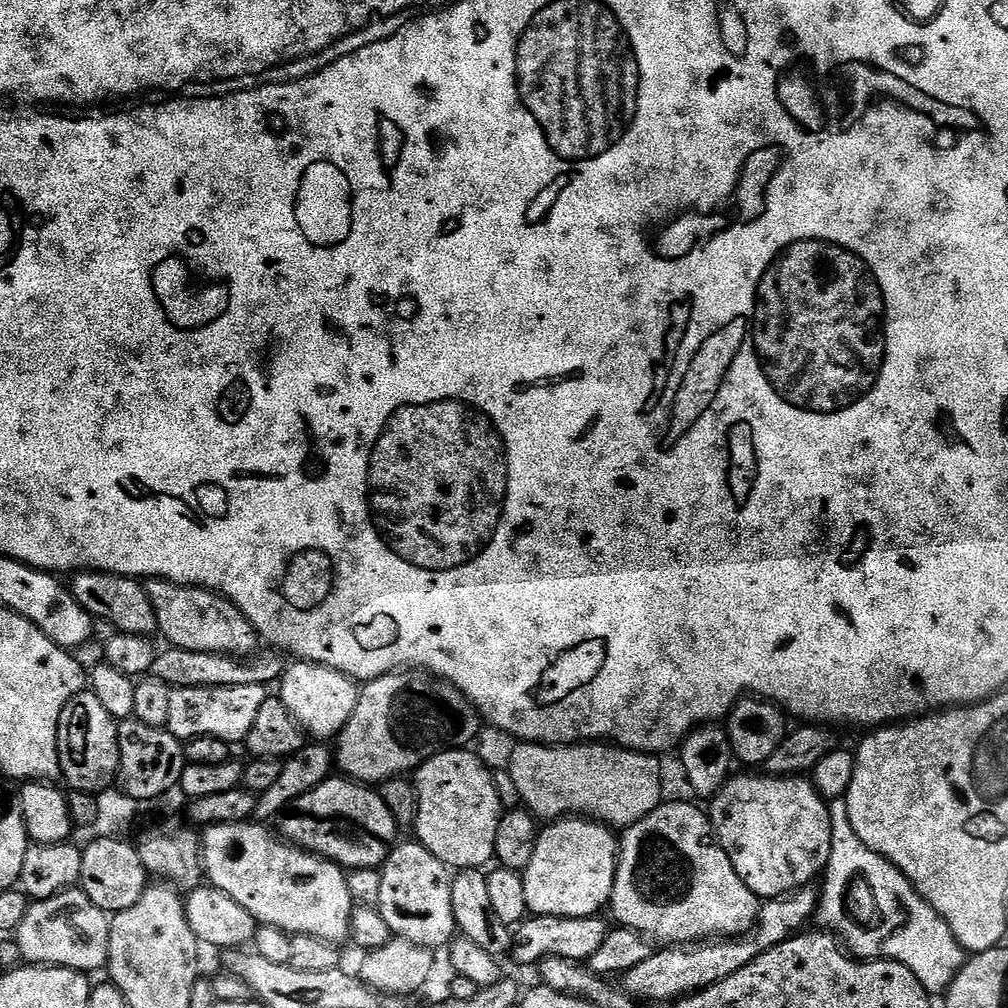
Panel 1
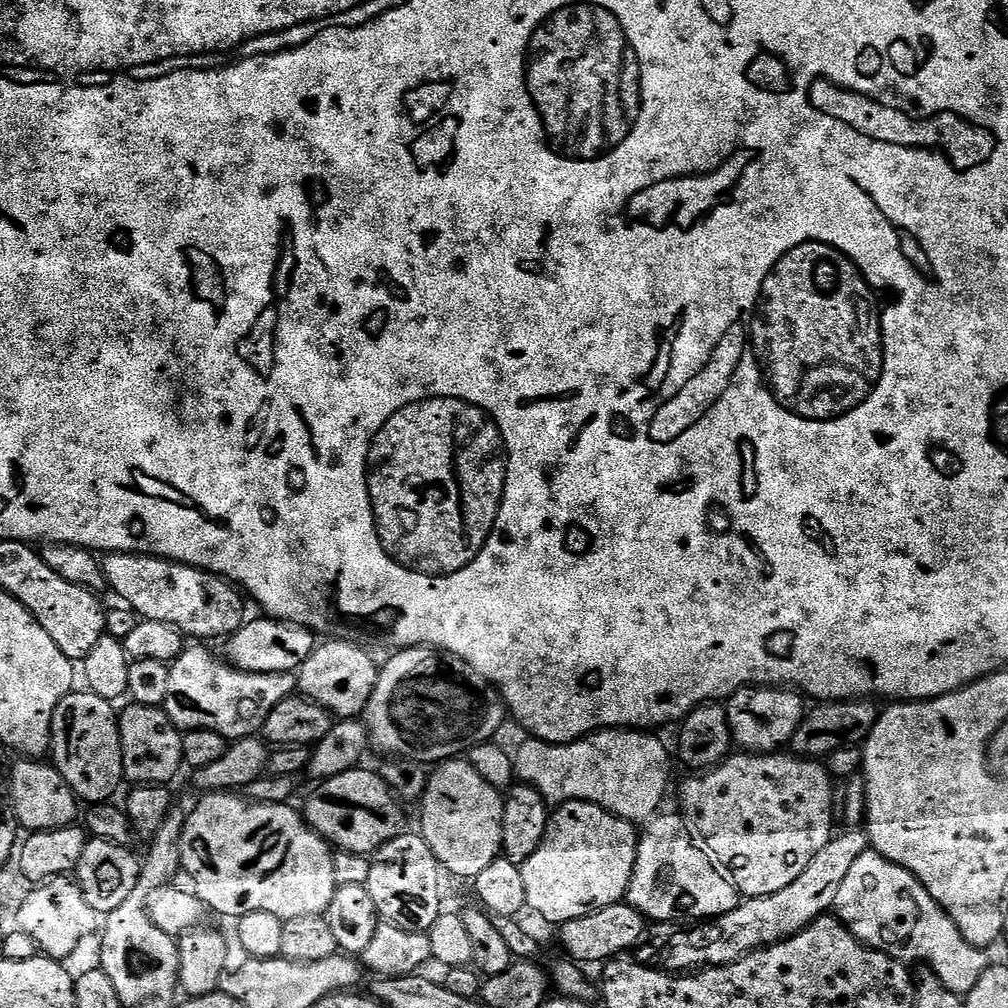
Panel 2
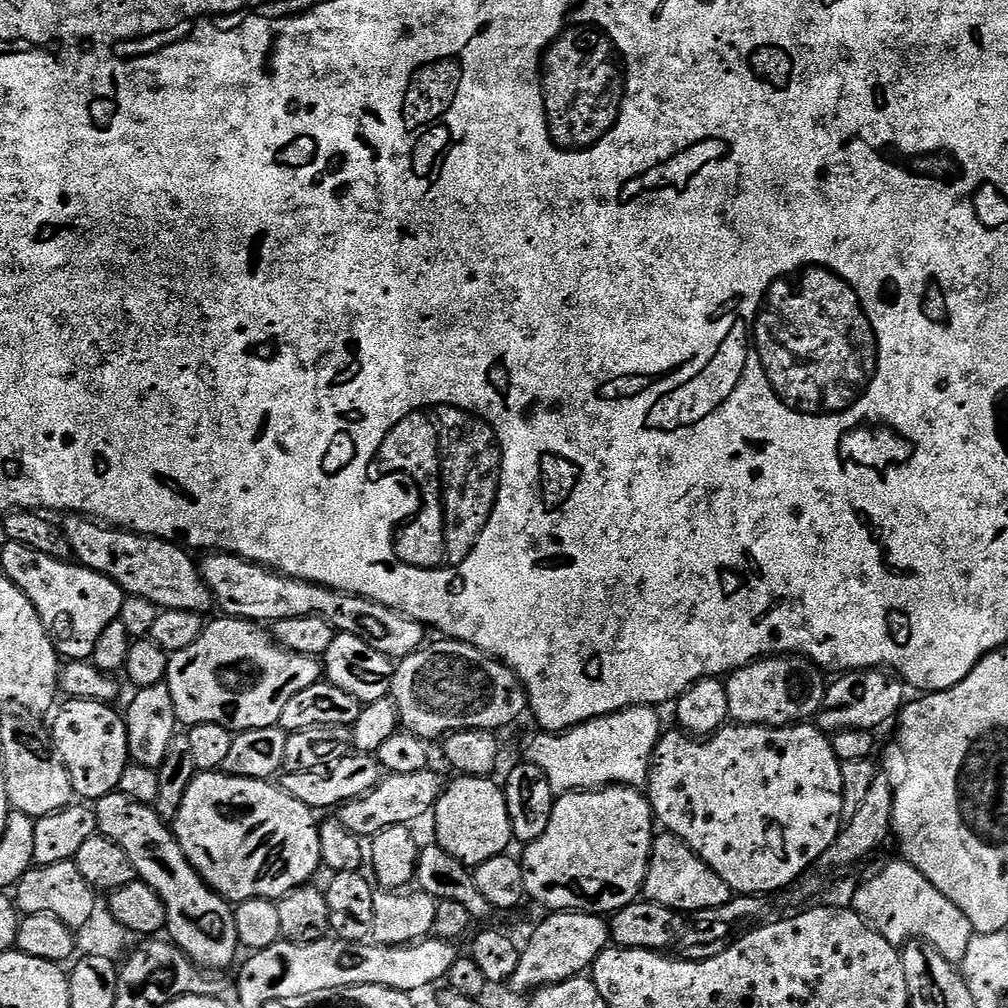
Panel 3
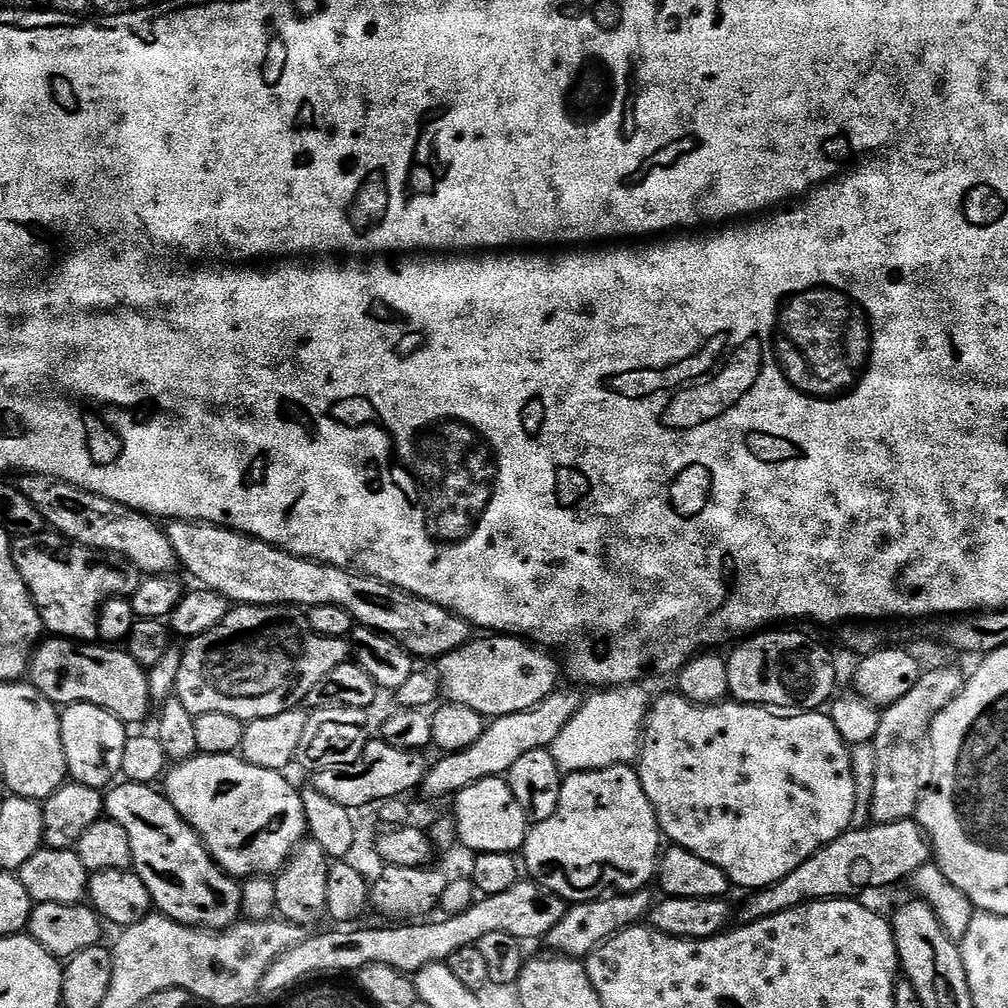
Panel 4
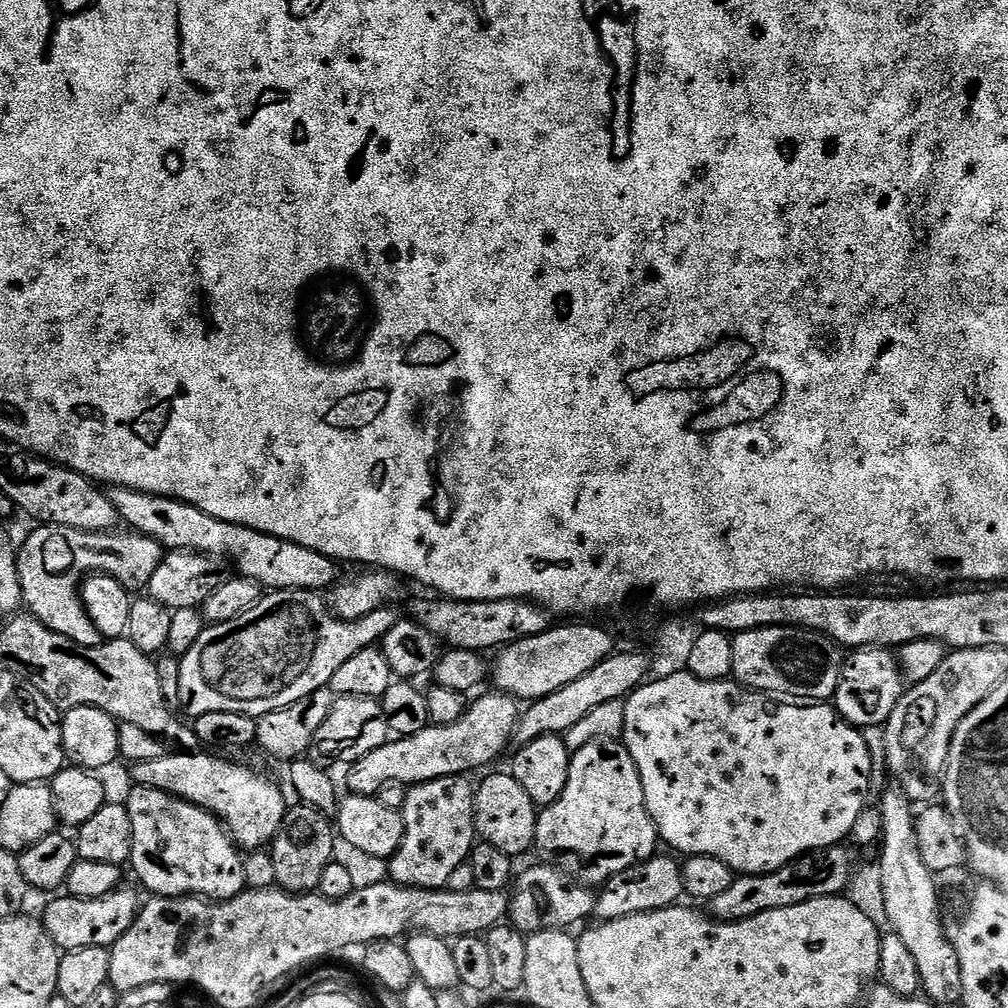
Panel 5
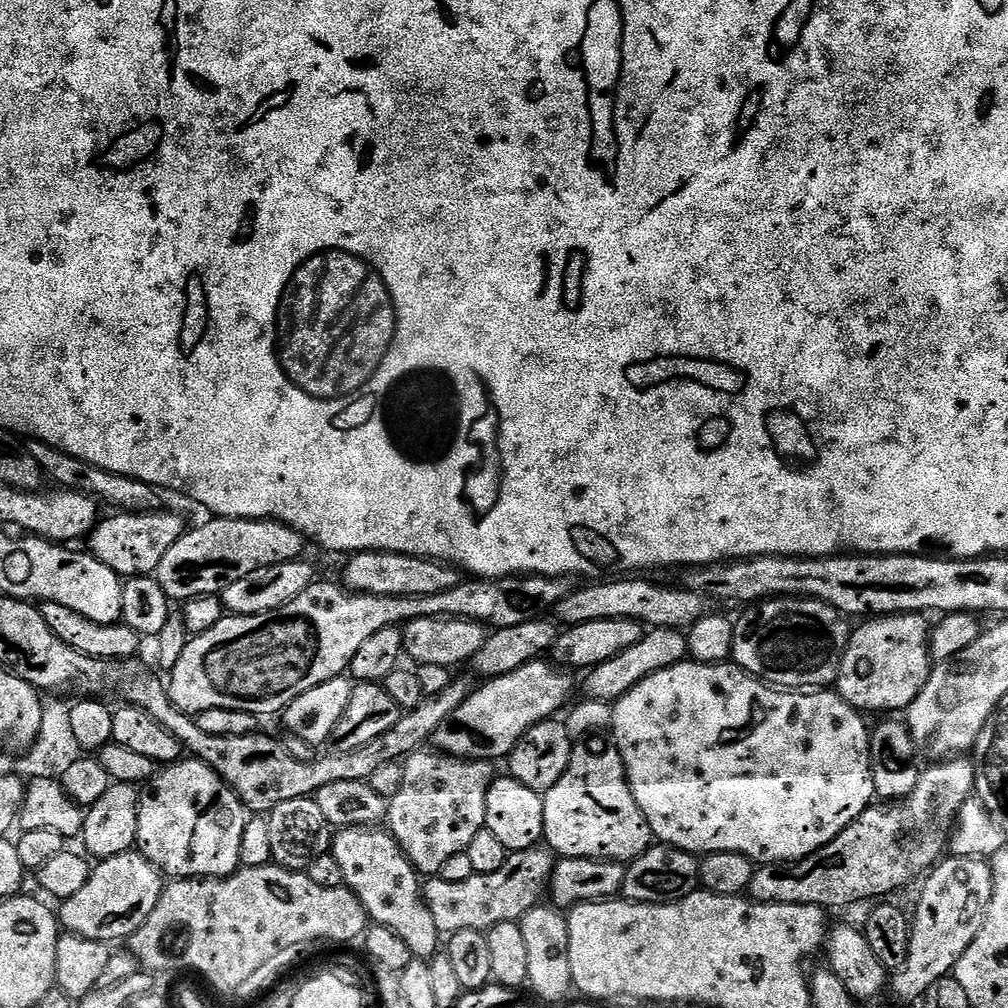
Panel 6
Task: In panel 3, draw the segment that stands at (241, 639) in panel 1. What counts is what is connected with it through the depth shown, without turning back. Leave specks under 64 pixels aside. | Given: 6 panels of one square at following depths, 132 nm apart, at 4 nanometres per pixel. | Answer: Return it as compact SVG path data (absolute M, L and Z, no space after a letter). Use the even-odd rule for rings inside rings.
M80 514L65 515L62 527L68 545L72 547L72 556L85 568L118 582L128 596L146 598L161 610L169 608L208 614L214 608L212 591L200 573L200 564L192 561L179 543L160 540L157 536L141 536L138 532L109 526Z

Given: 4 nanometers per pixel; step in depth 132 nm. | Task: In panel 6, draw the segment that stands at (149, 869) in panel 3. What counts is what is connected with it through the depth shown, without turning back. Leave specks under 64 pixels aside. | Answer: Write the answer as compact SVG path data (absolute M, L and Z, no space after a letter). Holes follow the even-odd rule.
M181 758L175 764L161 767L156 775L148 781L143 791L141 791L140 809L138 810L138 838L136 843L140 855L145 856L165 877L178 880L219 880L226 876L232 876L241 867L242 834L244 833L244 828L248 825L249 819L250 813L245 801L238 798L238 794L234 789L211 766L195 758Z

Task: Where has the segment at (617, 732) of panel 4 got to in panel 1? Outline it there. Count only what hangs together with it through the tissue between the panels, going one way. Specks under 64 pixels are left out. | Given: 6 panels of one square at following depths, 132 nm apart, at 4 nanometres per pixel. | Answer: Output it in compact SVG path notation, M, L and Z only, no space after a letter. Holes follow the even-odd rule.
M520 742L512 749L506 771L512 776L523 807L544 822L561 818L591 818L605 826L623 830L637 824L646 814L660 807L659 759L655 755L629 752L608 742L585 742L567 746L549 746Z

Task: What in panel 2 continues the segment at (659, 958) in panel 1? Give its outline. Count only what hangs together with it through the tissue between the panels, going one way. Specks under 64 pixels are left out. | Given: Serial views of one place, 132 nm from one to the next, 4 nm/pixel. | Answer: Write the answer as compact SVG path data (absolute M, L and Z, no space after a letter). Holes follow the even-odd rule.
M844 830L841 834L833 835L814 858L810 858L810 866L790 882L778 894L762 894L741 899L734 910L724 916L718 916L701 923L688 936L685 944L673 943L667 949L667 967L676 974L688 974L693 970L706 968L721 968L733 964L757 952L759 948L769 948L772 944L781 944L791 936L797 936L821 916L833 911L838 890L842 882L846 882L846 874L850 874L850 866L854 866L854 858L869 851L868 834L864 830Z

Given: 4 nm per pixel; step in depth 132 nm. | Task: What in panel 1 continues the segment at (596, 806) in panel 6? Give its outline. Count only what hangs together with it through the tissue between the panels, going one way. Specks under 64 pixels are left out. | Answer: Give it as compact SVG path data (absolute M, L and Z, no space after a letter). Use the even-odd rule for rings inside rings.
M561 818L549 823L548 828L536 837L534 854L522 875L526 906L532 916L557 916L558 918L586 918L595 916L600 907L612 898L613 878L616 877L618 840L611 827L588 818Z

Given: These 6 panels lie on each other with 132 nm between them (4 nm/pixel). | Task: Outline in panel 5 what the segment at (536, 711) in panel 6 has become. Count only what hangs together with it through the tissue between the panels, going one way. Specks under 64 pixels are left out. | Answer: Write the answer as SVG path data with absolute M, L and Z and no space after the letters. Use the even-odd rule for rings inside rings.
M489 691L489 696L477 695L458 722L429 726L418 734L389 739L388 743L366 754L347 769L349 793L376 796L387 784L425 784L443 776L473 774L492 764L513 743L522 708L513 697L503 692Z

